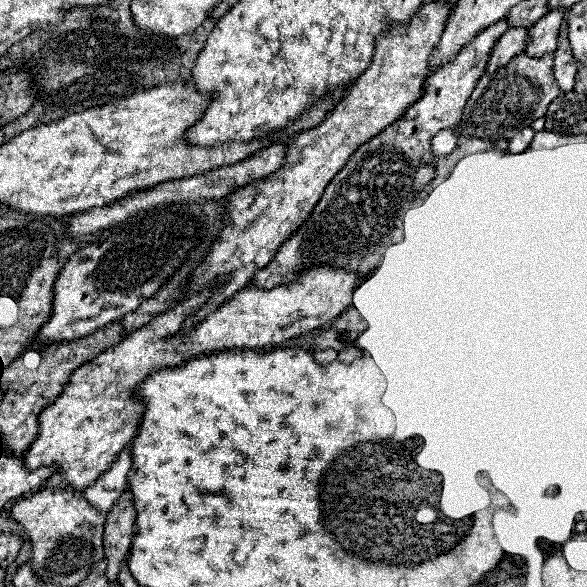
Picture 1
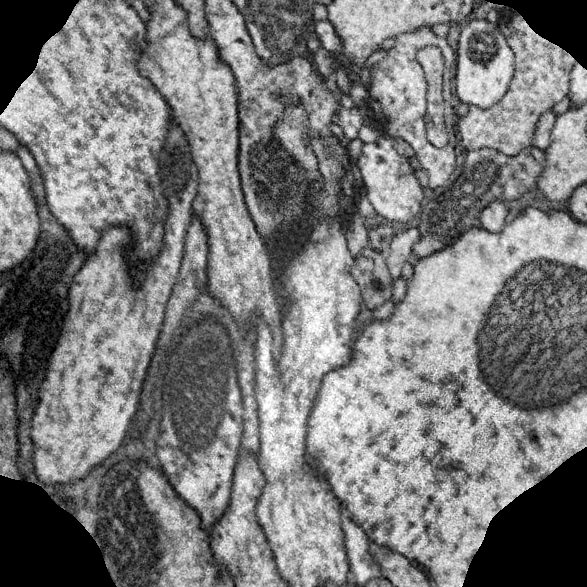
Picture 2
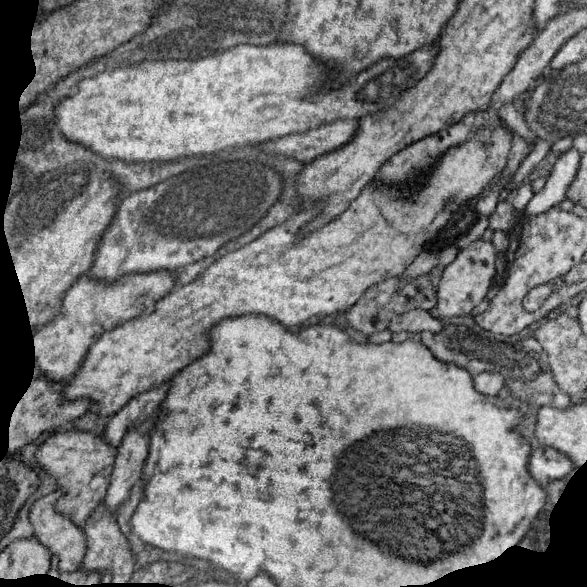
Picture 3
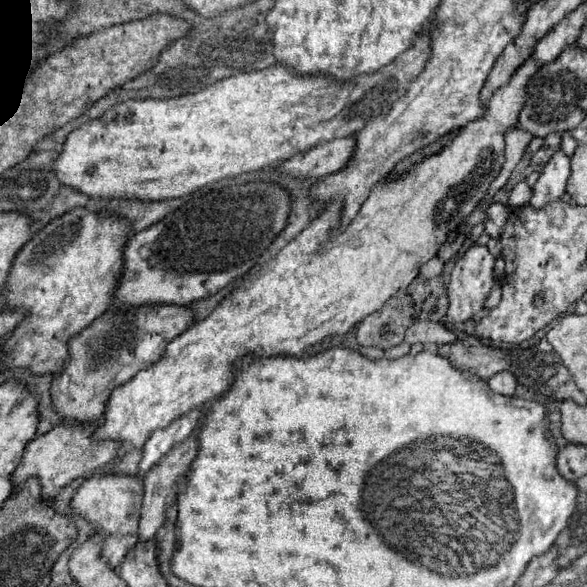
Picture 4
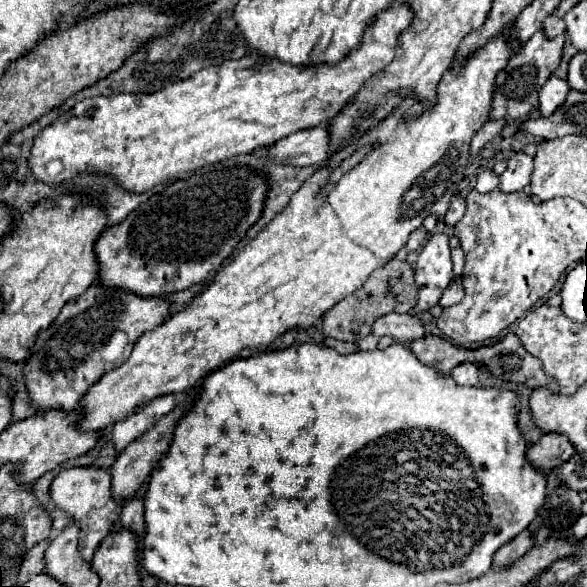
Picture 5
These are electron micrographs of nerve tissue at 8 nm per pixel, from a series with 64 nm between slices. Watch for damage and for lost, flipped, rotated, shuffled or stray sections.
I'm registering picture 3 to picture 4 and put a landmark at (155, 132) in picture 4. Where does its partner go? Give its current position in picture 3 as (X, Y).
(171, 90)

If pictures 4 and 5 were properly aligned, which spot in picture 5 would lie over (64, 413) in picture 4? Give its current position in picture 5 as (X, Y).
(29, 411)

